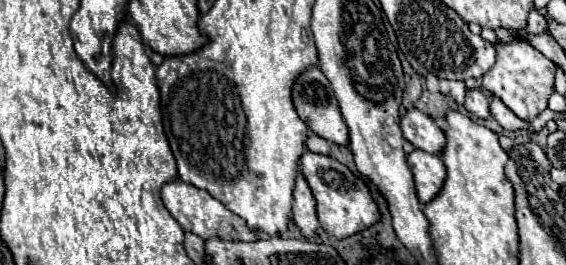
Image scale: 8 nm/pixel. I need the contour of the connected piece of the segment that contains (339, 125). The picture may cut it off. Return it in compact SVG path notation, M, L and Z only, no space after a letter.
M310 67L308 71L304 71L296 79L294 89L292 89L292 99L294 99L294 105L296 105L296 111L298 111L300 119L312 129L312 133L316 133L322 139L334 141L340 147L346 147L350 143L348 125L342 119L342 113L340 113L338 101L334 97L334 91L330 87L330 81L326 79L326 75L318 67Z

